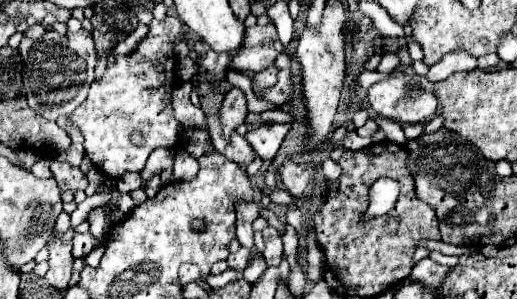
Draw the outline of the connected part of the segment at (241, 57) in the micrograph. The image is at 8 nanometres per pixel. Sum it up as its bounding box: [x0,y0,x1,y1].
[229,26,283,72]

